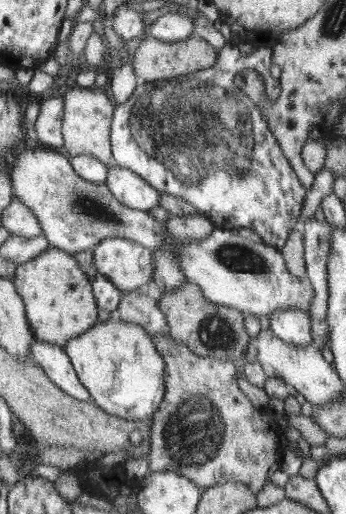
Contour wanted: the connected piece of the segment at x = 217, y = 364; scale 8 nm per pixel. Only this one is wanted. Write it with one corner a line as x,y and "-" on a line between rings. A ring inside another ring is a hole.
168,331
151,334
158,351
162,353
162,357
166,360
166,395
163,402
160,404
159,410
152,416
151,422
151,450
149,454
149,469
154,472
173,471
178,472
181,476
186,476
189,480
194,481
200,488
206,490
217,484
228,483
231,481
246,484
251,490
257,494
265,488
265,484
269,482
269,472
273,464
279,464
285,452
283,451
284,436
282,428
279,428
279,423
276,422
277,414
271,412
267,408
255,407
249,398
245,396
245,392
241,390
239,382
237,382
237,362
223,358
205,357
198,353
194,353
187,345
181,342
176,342
175,339
170,337

